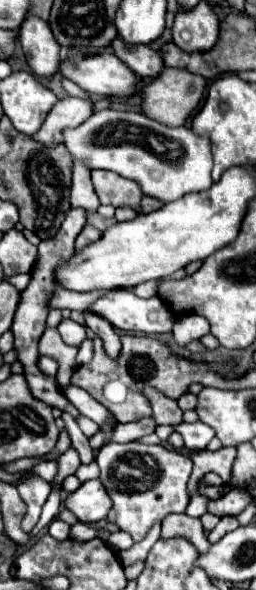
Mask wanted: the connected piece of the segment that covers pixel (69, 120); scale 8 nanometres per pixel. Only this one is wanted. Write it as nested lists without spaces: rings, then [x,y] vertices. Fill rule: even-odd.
[[[68,96],[62,98],[54,104],[54,108],[50,110],[46,122],[42,124],[42,128],[34,134],[34,138],[38,138],[38,142],[46,142],[46,144],[58,144],[62,142],[62,130],[68,126],[78,126],[82,124],[94,110],[94,100],[92,98],[76,98],[76,96]]]

